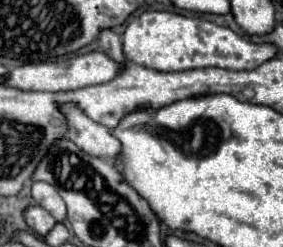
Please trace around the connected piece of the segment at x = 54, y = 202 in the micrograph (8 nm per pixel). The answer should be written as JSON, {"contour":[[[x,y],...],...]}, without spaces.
{"contour":[[[37,181],[37,183],[33,183],[33,187],[31,187],[31,195],[33,195],[33,199],[35,199],[43,209],[47,209],[57,221],[65,221],[65,219],[67,219],[65,201],[63,201],[61,195],[57,193],[57,189],[53,189],[53,185],[43,183],[43,181]]]}

